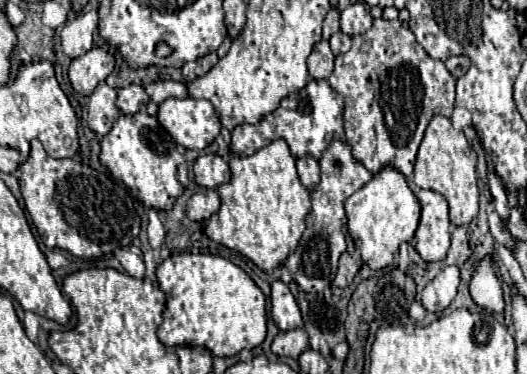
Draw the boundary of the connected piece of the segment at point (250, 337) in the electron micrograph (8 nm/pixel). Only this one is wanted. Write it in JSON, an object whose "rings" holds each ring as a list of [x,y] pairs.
{"rings":[[[177,253],[157,267],[157,279],[167,299],[163,323],[157,327],[163,345],[199,345],[217,357],[233,357],[241,349],[263,343],[267,333],[265,295],[231,261],[219,255]]]}

